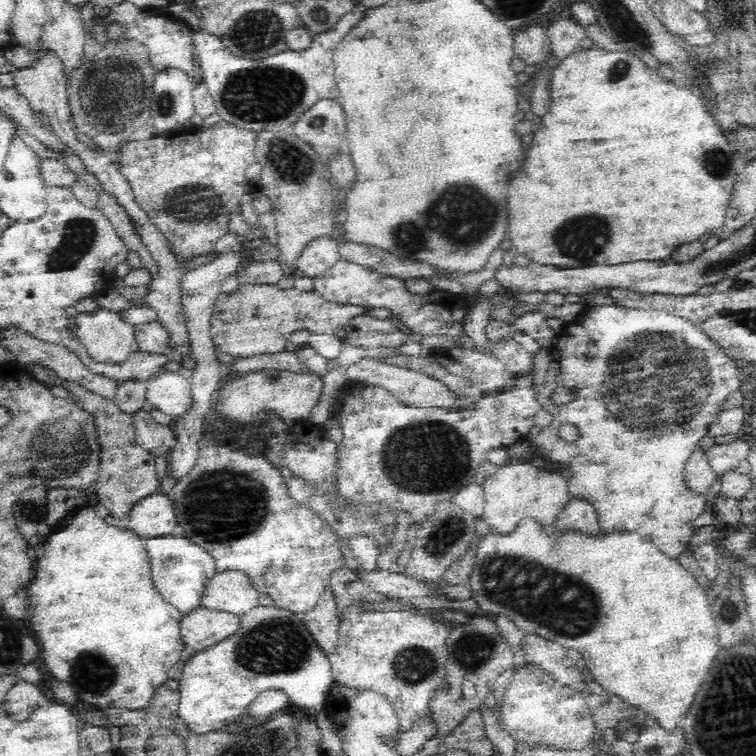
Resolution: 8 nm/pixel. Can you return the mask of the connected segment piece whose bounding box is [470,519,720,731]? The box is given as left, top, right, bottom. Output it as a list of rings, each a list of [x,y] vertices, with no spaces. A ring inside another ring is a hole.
[[[525,519],[515,532],[510,535],[498,535],[494,532],[480,535],[476,543],[476,558],[470,576],[470,588],[473,589],[473,599],[480,608],[492,616],[506,615],[525,633],[536,633],[556,641],[567,649],[572,648],[581,655],[581,664],[585,673],[610,694],[619,696],[626,704],[641,709],[660,725],[668,730],[683,728],[686,715],[696,692],[700,690],[706,672],[710,670],[714,656],[718,652],[720,629],[716,624],[715,616],[708,602],[706,590],[694,579],[694,573],[683,568],[676,559],[670,559],[662,554],[656,544],[637,533],[613,533],[610,535],[586,536],[582,533],[568,533],[568,536],[558,536],[554,533],[554,526],[540,527],[534,520]]]

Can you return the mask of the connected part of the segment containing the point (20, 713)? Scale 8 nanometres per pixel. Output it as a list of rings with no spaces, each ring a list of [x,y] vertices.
[[[20,678],[6,693],[3,704],[14,713],[16,719],[23,719],[42,698],[44,698],[42,686]]]

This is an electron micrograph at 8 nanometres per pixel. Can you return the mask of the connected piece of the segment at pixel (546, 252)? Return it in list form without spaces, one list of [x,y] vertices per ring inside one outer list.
[[[594,46],[588,50],[579,48],[561,59],[554,68],[551,82],[552,104],[534,132],[534,138],[528,148],[528,160],[512,178],[508,190],[510,234],[514,236],[512,242],[516,253],[526,255],[532,263],[556,269],[584,268],[594,264],[614,266],[632,260],[670,259],[680,244],[688,240],[695,241],[702,234],[708,234],[716,228],[721,229],[728,215],[729,198],[740,163],[736,158],[736,151],[715,125],[714,119],[708,115],[700,94],[688,87],[676,88],[672,82],[658,76],[657,70],[650,69],[639,57],[631,53],[609,52]]]

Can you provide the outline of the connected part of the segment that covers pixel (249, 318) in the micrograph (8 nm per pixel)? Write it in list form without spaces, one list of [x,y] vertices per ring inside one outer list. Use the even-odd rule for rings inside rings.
[[[239,284],[233,292],[220,292],[211,316],[213,342],[232,357],[247,357],[260,353],[286,350],[289,338],[298,330],[316,334],[334,334],[336,328],[345,327],[353,316],[366,314],[362,306],[340,304],[326,300],[316,290],[302,291],[298,288],[279,288],[277,284]]]

